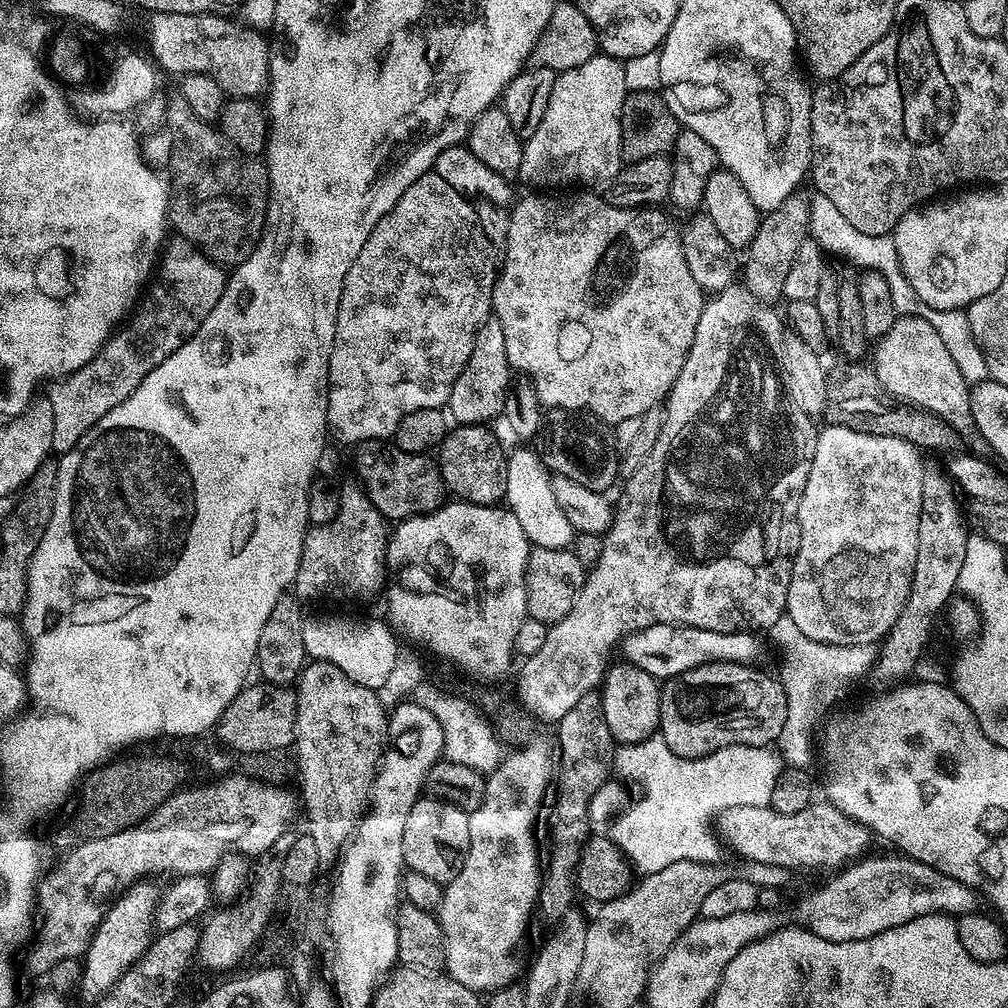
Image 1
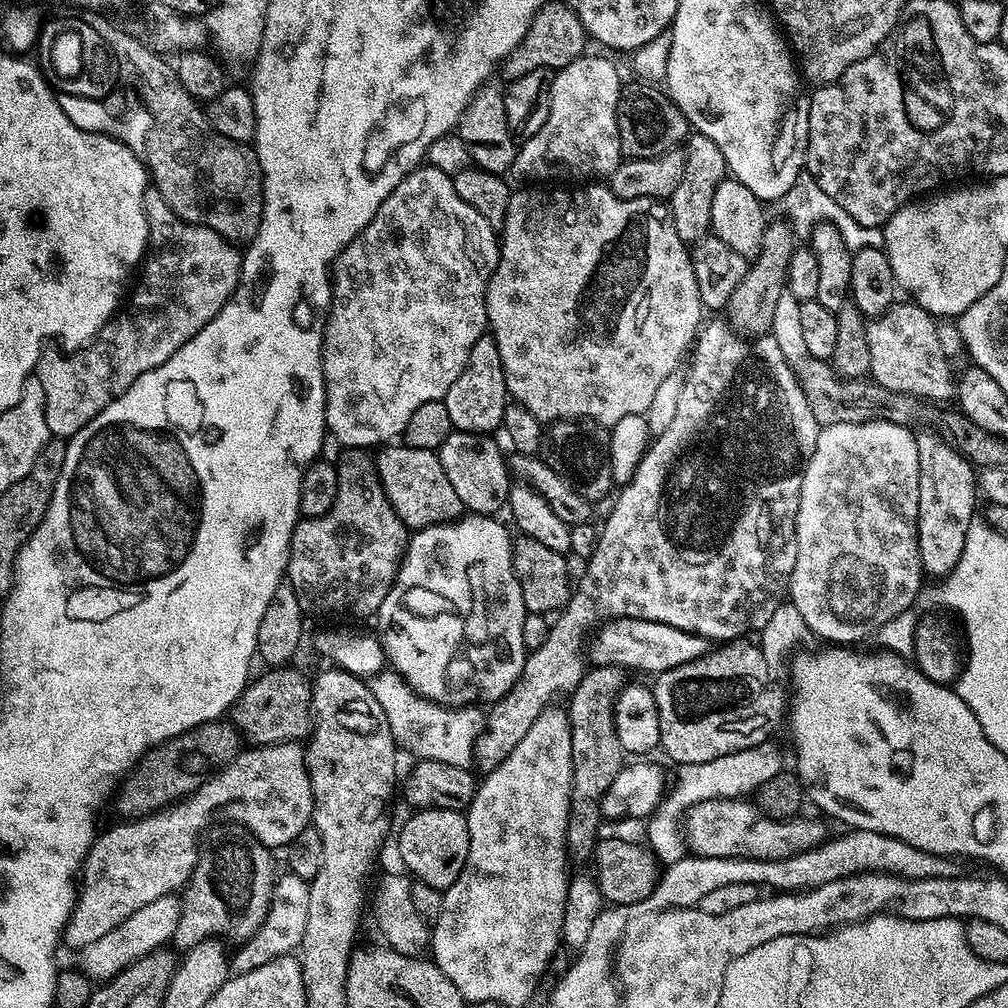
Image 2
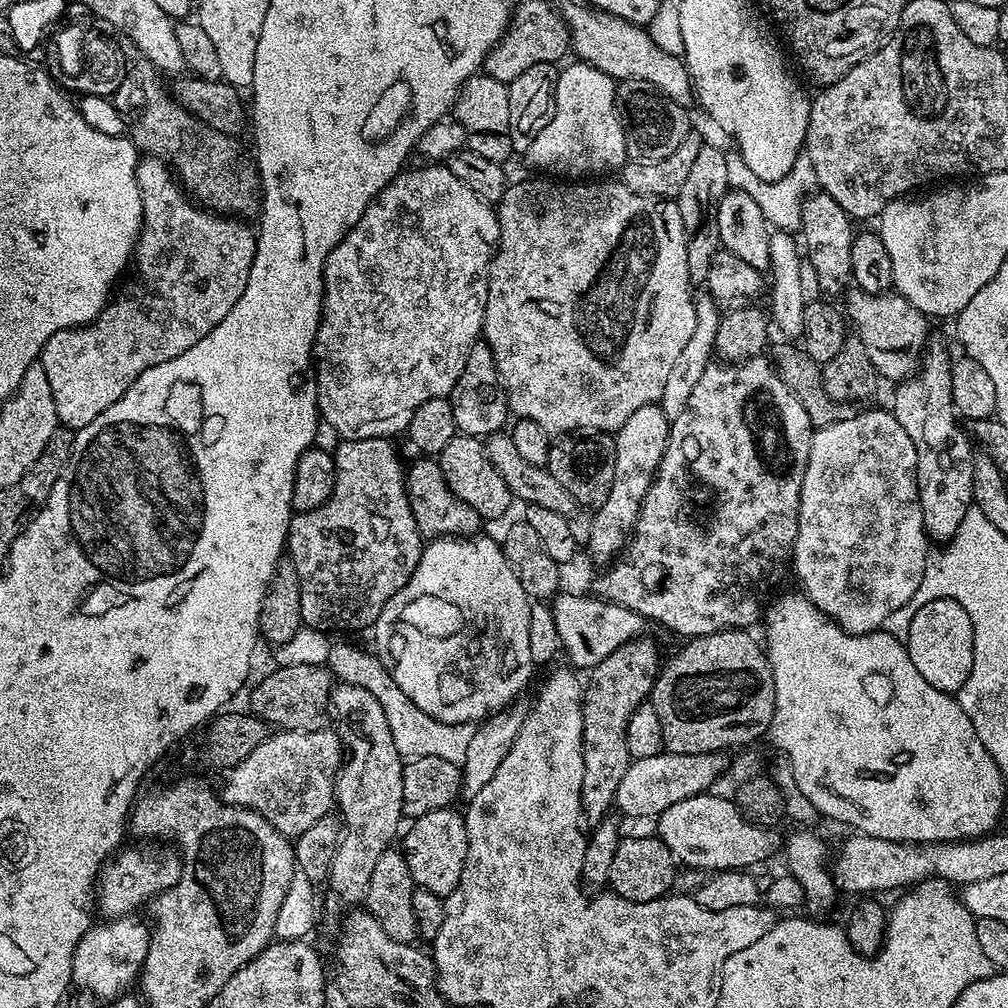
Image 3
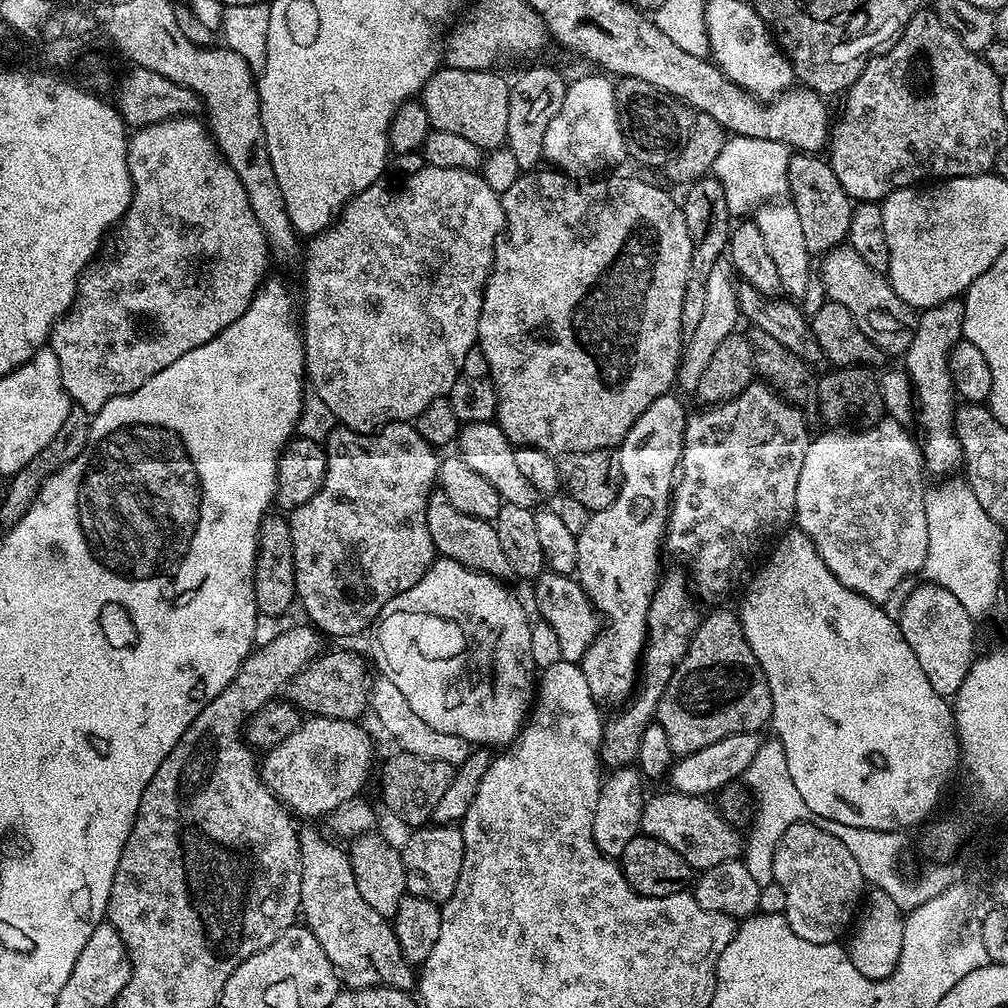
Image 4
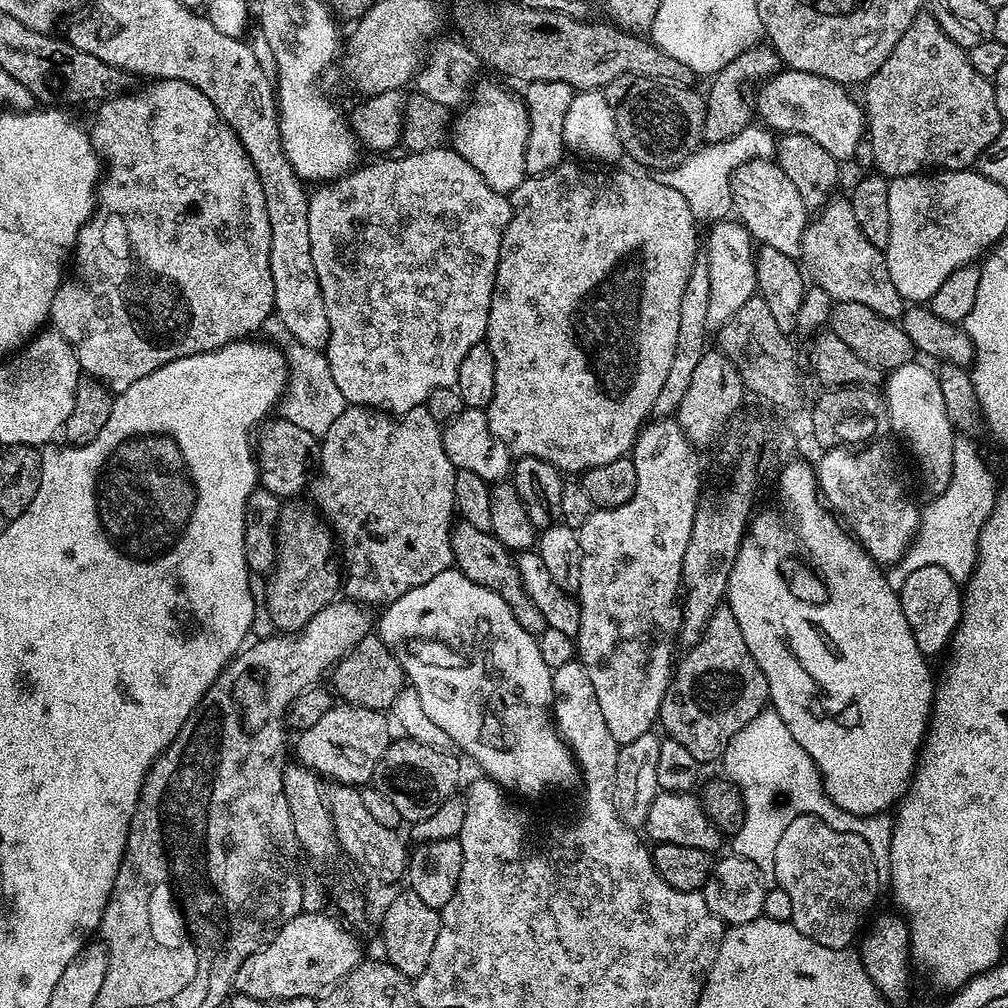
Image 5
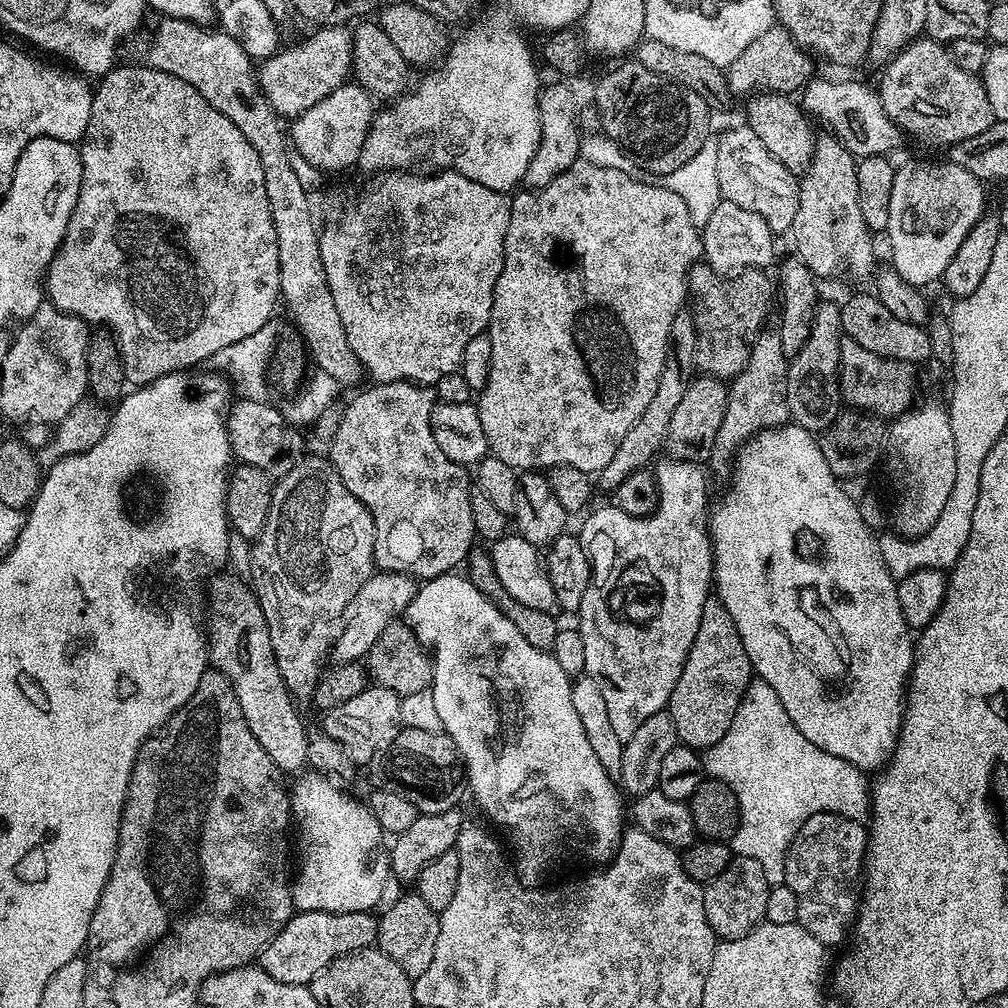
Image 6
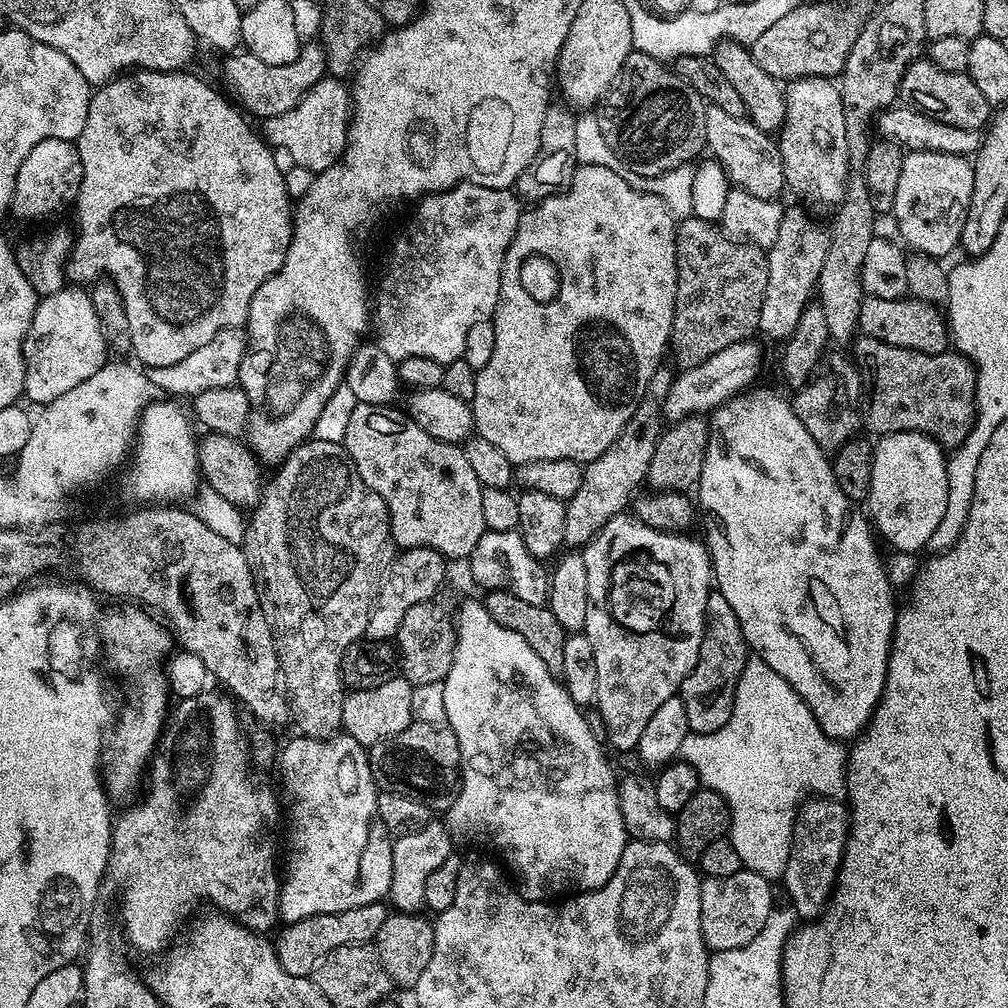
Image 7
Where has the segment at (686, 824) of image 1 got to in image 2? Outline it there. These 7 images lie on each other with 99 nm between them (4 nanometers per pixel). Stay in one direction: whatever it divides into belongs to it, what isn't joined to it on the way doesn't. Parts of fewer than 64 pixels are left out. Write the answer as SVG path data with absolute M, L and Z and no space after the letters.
M776 742L738 750L734 754L714 758L714 762L683 765L679 769L681 784L672 792L672 801L668 804L668 812L657 811L647 821L647 847L654 853L657 861L681 860L686 855L686 836L682 831L681 821L680 824L676 821L676 815L679 812L687 813L700 800L730 800L747 797L749 794L755 793L756 789L761 788L766 782L770 782L770 778L774 778L774 774L778 774L784 767L784 760L780 757L780 748Z

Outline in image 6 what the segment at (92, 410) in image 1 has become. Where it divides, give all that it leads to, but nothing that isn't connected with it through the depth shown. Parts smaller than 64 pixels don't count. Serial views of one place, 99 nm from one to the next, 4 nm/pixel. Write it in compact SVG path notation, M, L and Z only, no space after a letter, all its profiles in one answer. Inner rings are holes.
M139 66L140 68L120 68L113 67L111 72L99 77L92 94L92 105L90 106L90 126L86 126L84 139L79 141L78 151L82 162L82 186L78 194L78 202L74 206L74 214L70 214L70 222L66 226L64 241L60 243L60 249L56 251L56 256L50 262L46 273L46 296L47 299L58 310L69 312L72 316L77 316L84 321L85 325L105 324L107 331L116 338L116 345L120 348L120 363L124 365L124 379L129 385L143 386L152 384L160 376L168 376L171 372L183 372L195 369L195 364L208 362L218 350L225 349L226 346L239 342L242 338L247 338L250 334L257 333L262 326L266 326L273 319L272 311L281 299L280 295L280 263L278 262L278 238L274 234L274 222L270 214L270 202L266 198L266 178L262 178L262 162L258 158L258 150L246 142L246 134L226 118L190 82L182 82L174 74L164 72L160 68L150 68ZM150 198L152 198L152 208L160 216L152 218L159 220L159 239L153 237L153 245L142 243L142 266L138 266L138 274L134 276L135 288L132 288L132 296L135 300L127 298L106 298L101 295L96 286L87 287L88 284L88 248L92 250L92 230L94 238L104 238L104 230L112 230L118 214L124 212L142 212L142 224L146 227L150 224L148 216L150 214Z

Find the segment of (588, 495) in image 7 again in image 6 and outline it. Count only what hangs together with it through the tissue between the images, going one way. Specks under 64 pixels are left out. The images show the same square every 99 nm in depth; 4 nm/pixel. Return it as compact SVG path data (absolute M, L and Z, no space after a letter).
M681 310L674 318L670 326L671 348L664 363L662 378L658 382L658 390L654 390L654 398L650 398L650 406L646 406L642 418L630 426L630 434L622 438L622 446L614 450L614 458L606 462L604 469L598 474L598 484L608 490L614 490L630 474L634 474L639 468L647 468L657 459L656 451L665 447L668 431L670 430L670 417L678 402L682 402L682 394L686 394L690 380L684 377L684 364L691 365L696 351L696 319L692 317L691 311Z

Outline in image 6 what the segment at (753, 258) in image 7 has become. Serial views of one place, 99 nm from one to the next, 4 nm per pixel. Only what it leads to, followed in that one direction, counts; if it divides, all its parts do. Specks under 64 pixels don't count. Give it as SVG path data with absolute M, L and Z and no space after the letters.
M698 262L688 271L690 311L696 319L694 364L700 367L703 375L734 378L743 371L752 347L765 327L764 319L772 304L774 284L768 281L768 274L764 270L749 270L725 278L703 262Z

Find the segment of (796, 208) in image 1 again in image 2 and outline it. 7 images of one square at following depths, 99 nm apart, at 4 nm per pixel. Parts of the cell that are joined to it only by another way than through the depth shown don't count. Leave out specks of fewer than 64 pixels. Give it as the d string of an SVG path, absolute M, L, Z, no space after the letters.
M776 220L773 224L772 221L765 223L760 252L751 257L742 282L738 282L738 290L730 294L727 313L732 314L733 323L738 327L740 334L746 338L759 338L771 333L774 306L778 306L778 298L786 294L790 258L798 247L798 237L791 223L781 220Z

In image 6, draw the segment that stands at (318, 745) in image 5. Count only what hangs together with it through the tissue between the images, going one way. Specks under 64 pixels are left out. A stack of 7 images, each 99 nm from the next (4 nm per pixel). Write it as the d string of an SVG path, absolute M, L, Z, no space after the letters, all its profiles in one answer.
M369 686L362 690L350 702L342 702L342 706L334 706L327 709L324 720L323 735L329 740L336 740L342 747L349 759L356 760L361 766L367 765L379 752L383 752L390 742L400 733L400 701L394 690L386 690L379 686Z

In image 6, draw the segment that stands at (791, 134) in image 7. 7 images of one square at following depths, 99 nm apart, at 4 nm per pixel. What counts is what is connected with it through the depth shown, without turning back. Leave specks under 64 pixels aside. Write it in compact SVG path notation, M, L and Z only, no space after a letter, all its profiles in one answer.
M831 134L815 137L813 158L803 175L799 177L800 197L798 210L794 214L794 222L790 229L790 237L796 243L795 255L816 275L849 276L852 280L864 280L873 275L876 264L876 248L872 245L873 233L862 218L862 210L858 206L858 170L857 157L851 156Z

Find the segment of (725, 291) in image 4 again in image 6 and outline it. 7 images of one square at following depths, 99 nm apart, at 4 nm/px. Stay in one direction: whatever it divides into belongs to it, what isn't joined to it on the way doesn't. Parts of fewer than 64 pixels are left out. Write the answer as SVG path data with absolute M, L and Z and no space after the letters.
M721 199L702 230L702 260L720 276L731 278L749 270L764 270L772 260L774 234L758 214Z

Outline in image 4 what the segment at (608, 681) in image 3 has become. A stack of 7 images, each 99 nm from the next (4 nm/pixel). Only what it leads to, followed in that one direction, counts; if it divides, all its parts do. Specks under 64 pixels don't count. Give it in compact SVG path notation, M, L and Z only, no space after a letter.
M672 572L656 585L656 593L648 607L648 642L644 646L642 671L638 676L638 687L634 695L612 717L604 720L604 737L600 743L600 762L605 769L627 768L638 754L638 742L642 730L656 719L656 707L662 698L662 690L670 682L678 662L686 654L702 619L702 612L696 609L693 589L687 575Z

